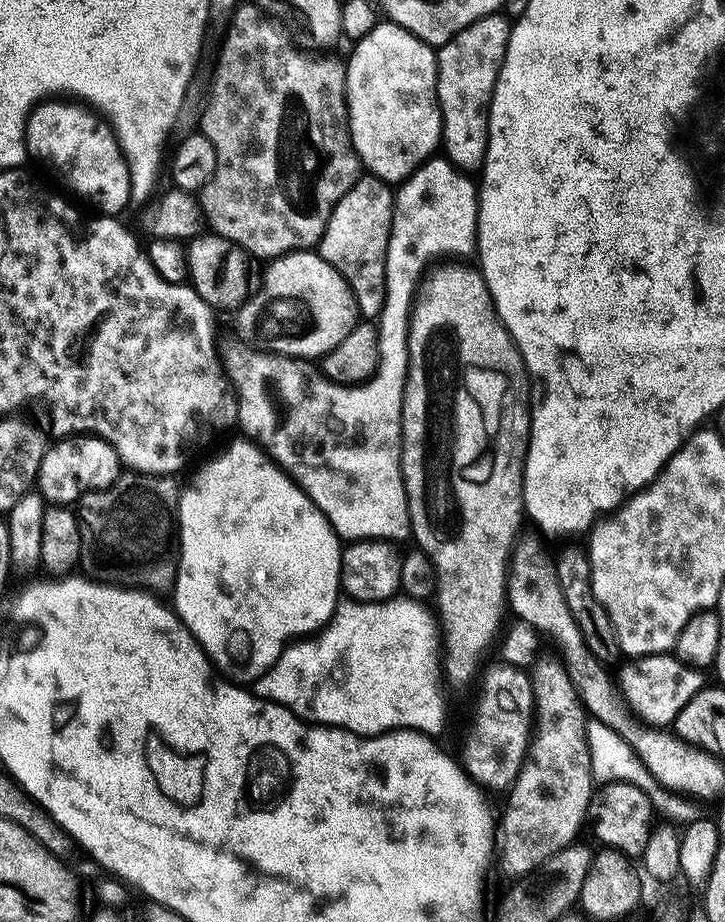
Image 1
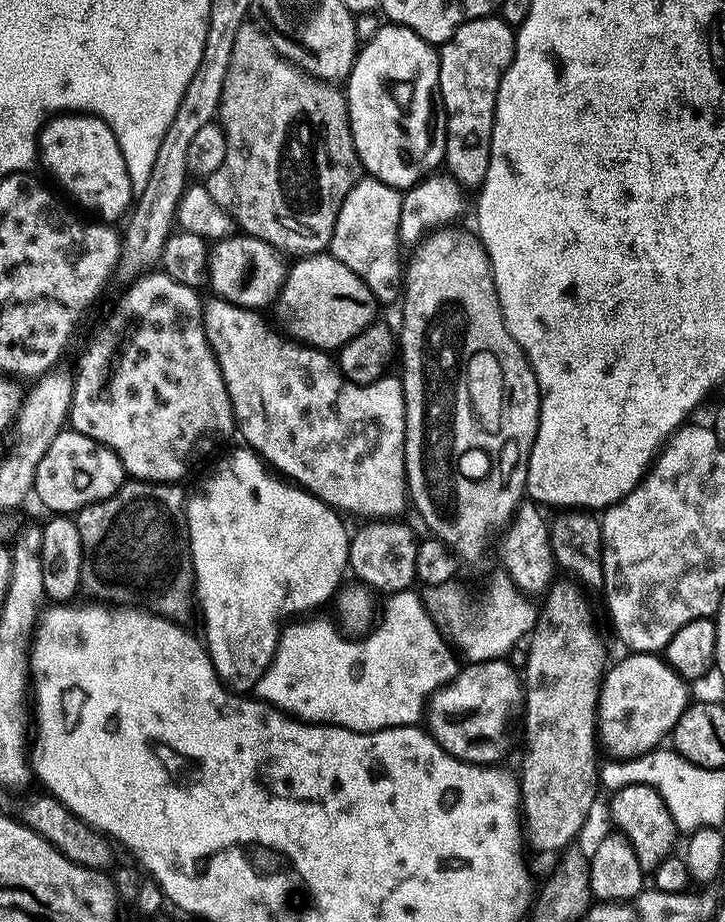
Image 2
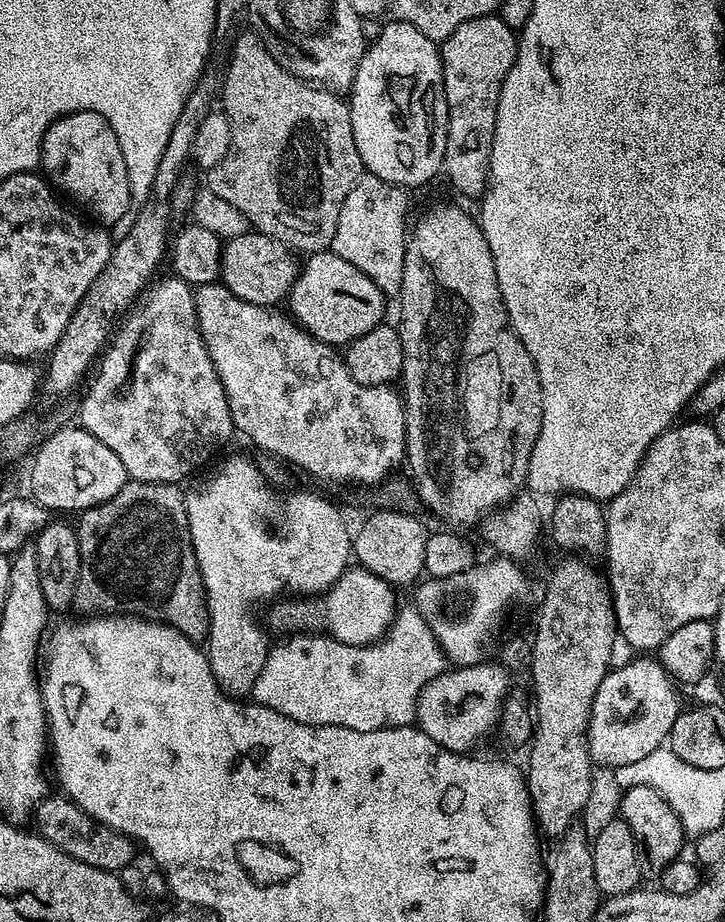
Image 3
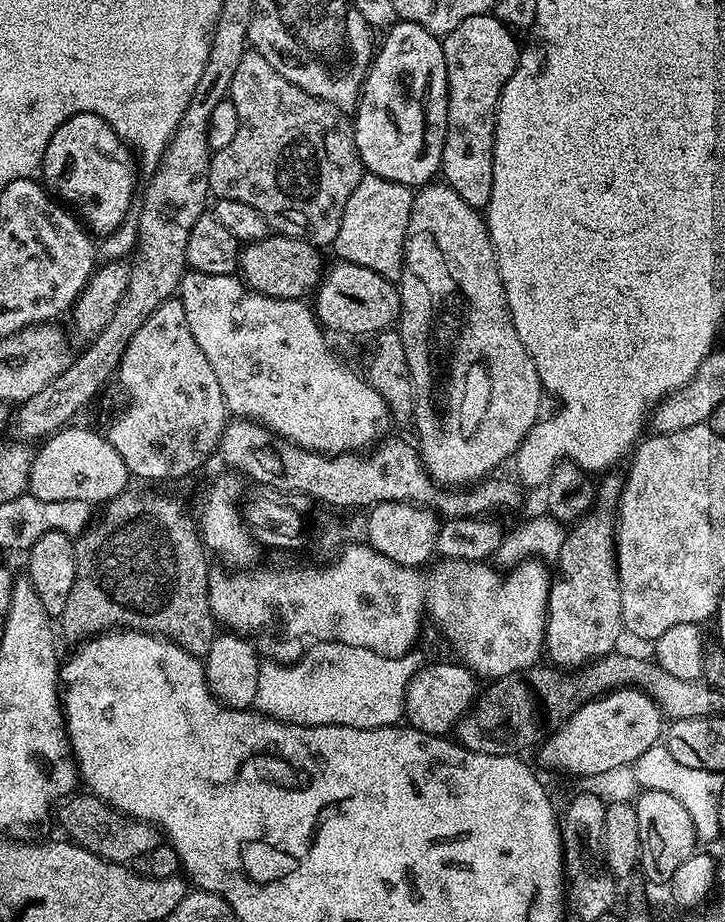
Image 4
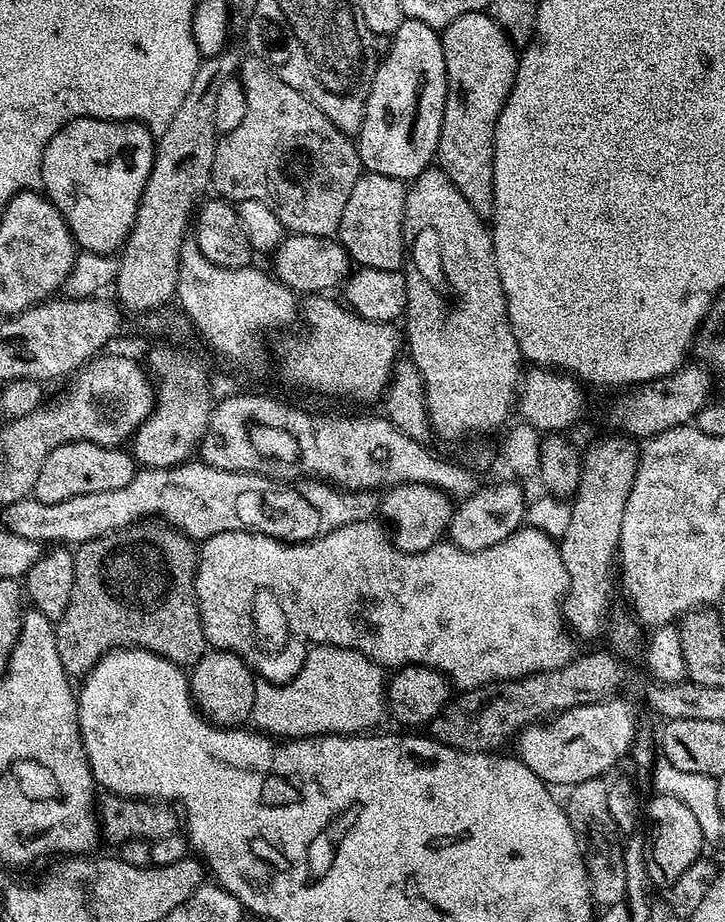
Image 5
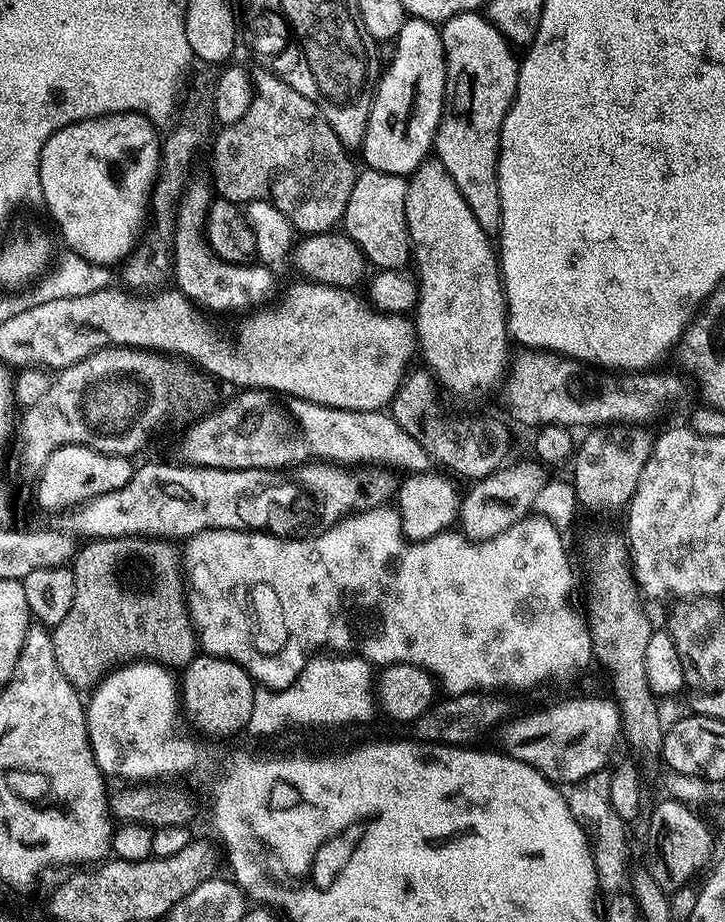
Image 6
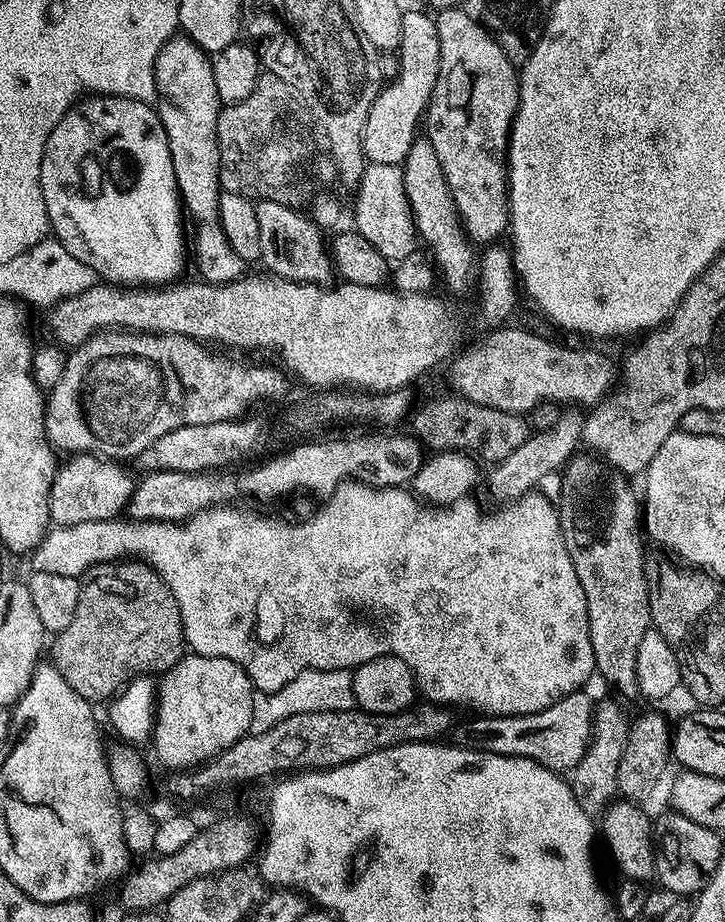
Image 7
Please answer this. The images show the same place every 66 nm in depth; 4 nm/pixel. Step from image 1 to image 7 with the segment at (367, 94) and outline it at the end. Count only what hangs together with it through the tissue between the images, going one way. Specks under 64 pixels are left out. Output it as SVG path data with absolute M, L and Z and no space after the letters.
M405 11L402 42L398 49L400 73L396 76L396 84L381 87L380 97L374 106L370 106L370 118L364 131L364 154L373 164L403 165L432 101L436 77L440 75L440 43L435 19L424 12Z

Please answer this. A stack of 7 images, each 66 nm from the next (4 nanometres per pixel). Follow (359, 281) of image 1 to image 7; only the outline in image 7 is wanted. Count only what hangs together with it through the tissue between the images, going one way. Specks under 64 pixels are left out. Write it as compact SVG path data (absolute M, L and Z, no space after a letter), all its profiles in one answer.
M369 163L365 167L360 183L356 186L354 190L354 195L356 195L356 224L354 224L355 231L362 234L362 238L366 238L366 242L370 242L370 246L374 246L374 250L378 250L378 254L382 254L382 258L389 262L397 262L406 258L410 253L417 251L418 248L418 237L416 235L416 223L412 217L412 210L410 208L410 202L406 196L406 182L404 181L404 169L398 164L373 164Z

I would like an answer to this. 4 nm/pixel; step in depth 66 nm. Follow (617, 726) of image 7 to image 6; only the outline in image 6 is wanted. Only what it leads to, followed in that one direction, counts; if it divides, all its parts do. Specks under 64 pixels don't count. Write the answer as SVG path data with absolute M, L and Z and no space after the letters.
M601 770L592 776L582 778L577 784L569 784L566 788L566 799L570 806L570 814L582 826L582 830L588 835L588 842L592 846L592 857L596 866L596 882L599 891L611 894L621 891L626 884L626 868L624 866L628 858L628 832L626 822L614 810L610 802L611 775Z

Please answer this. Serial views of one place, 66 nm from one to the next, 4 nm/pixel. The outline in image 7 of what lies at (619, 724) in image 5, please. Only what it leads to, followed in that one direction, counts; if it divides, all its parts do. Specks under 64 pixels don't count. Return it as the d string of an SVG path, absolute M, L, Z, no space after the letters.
M584 690L571 692L566 698L554 702L554 706L546 706L546 710L538 710L534 714L477 715L477 720L468 720L465 724L457 723L451 729L451 743L455 747L469 748L475 752L526 758L546 766L552 772L571 773L572 769L582 762L592 743L594 700L586 693Z

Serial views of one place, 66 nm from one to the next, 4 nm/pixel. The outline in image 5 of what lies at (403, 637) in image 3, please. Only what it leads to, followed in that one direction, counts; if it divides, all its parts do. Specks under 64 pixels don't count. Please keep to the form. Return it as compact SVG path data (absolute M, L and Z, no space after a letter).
M318 644L307 649L293 680L273 684L270 680L257 679L250 720L259 731L270 736L299 738L364 734L375 729L372 727L383 718L384 712L386 716L385 669L353 648Z

